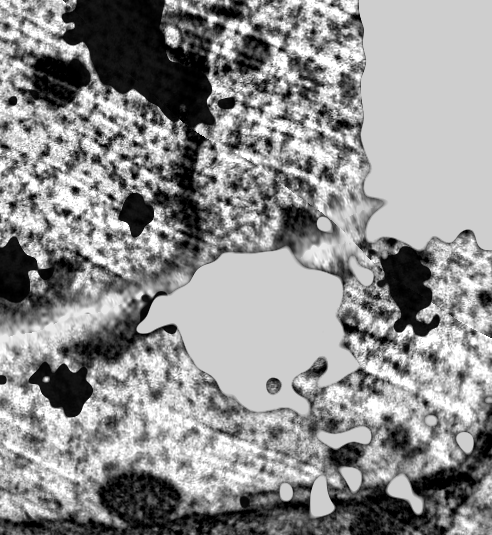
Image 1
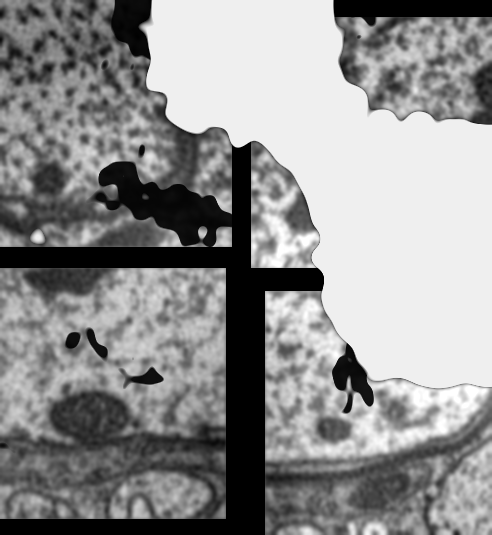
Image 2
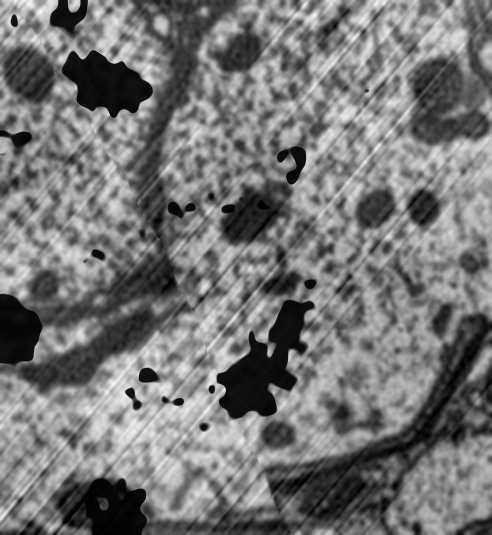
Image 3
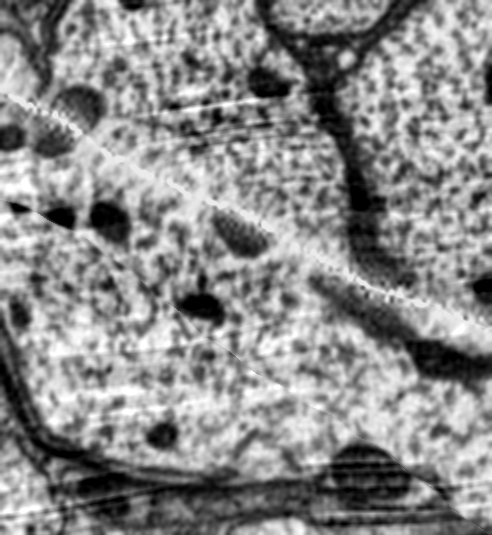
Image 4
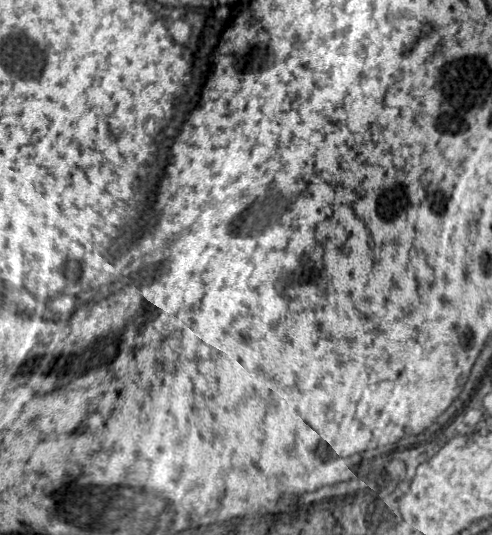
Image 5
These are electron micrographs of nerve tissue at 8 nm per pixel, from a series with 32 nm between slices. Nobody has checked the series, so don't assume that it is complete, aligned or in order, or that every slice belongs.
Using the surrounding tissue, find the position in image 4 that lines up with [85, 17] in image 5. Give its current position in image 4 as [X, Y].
[451, 38]

